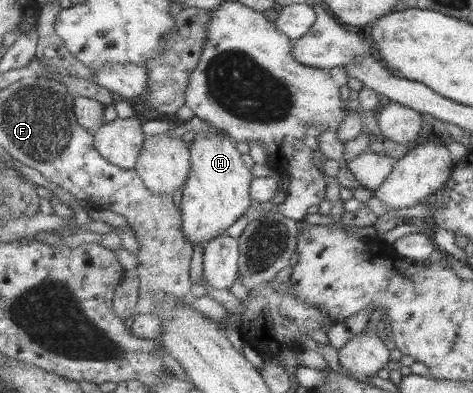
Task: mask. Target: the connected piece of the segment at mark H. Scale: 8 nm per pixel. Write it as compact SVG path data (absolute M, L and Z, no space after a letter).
M222 130L195 136L190 145L192 151L192 174L185 183L183 198L179 204L182 211L182 230L185 237L195 245L206 245L227 233L228 229L245 218L253 205L250 194L254 181L251 171L237 149L233 139Z

